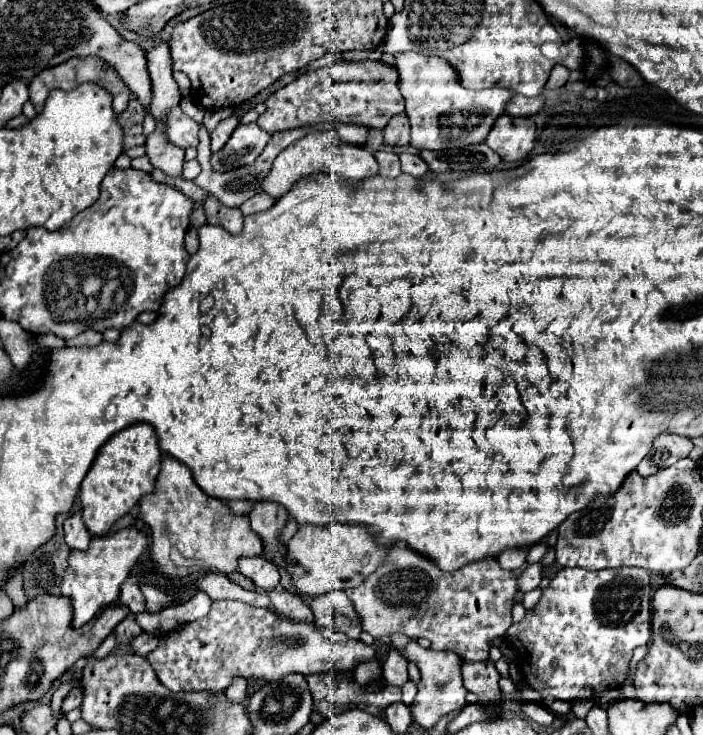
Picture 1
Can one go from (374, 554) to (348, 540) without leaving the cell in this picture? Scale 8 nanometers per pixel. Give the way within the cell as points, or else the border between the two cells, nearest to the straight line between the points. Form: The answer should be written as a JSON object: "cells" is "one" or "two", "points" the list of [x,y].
{"cells":"one","points":[[363,546]]}

